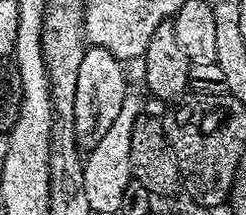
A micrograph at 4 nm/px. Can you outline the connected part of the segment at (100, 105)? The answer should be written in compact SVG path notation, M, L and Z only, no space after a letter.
M90 46L80 63L75 96L75 138L83 151L89 152L104 140L108 128L120 116L120 108L128 93L123 63L112 52L99 46Z

